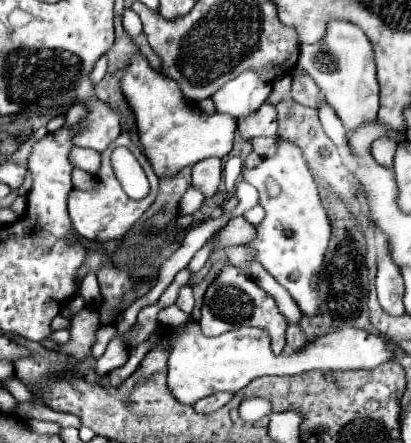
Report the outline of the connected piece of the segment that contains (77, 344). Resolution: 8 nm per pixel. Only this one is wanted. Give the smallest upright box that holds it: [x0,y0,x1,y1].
[60,308,100,356]

